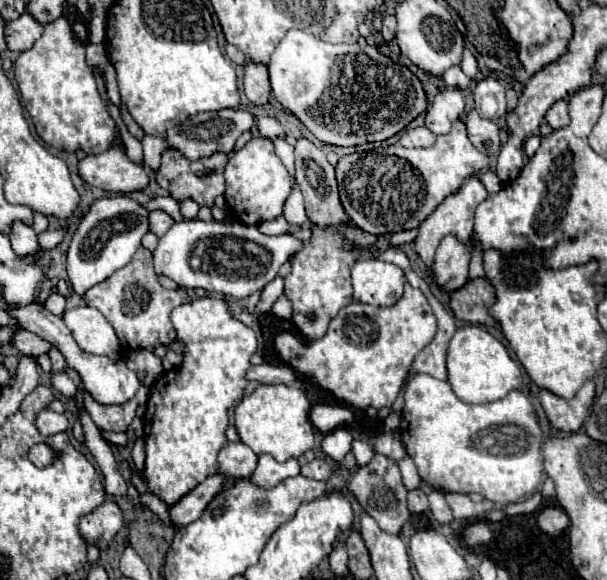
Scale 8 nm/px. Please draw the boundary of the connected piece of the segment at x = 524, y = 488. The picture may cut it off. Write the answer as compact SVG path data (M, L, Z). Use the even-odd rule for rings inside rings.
M416 374L410 378L404 394L404 410L400 420L400 436L406 452L412 456L418 474L438 492L478 492L500 506L520 502L532 496L544 478L544 464L540 454L542 430L536 420L534 406L520 392L512 390L508 396L488 404L466 404L456 398L446 380L436 380L428 374Z

